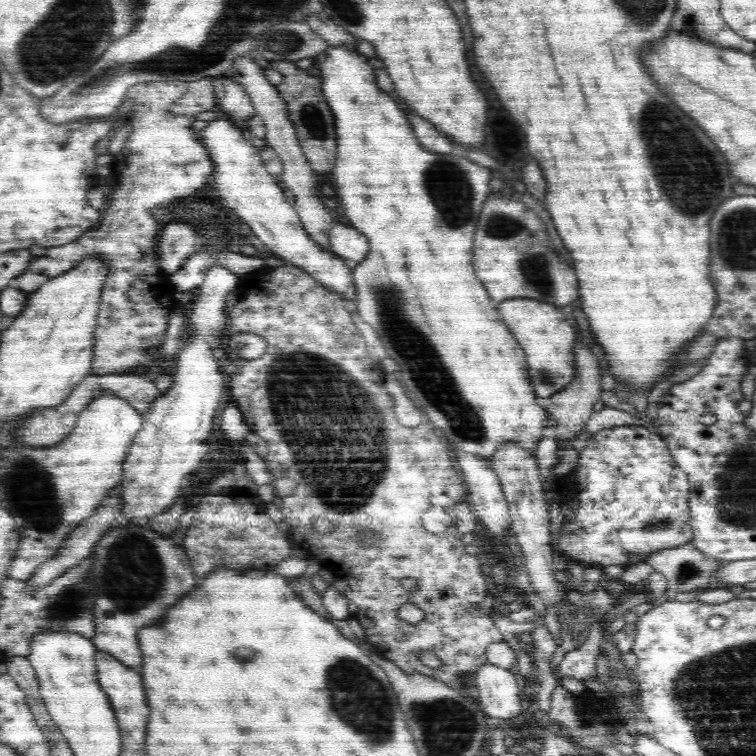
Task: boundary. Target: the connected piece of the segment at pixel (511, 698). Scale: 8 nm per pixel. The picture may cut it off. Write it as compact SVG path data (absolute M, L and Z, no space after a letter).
M484 664L477 672L478 692L475 694L482 712L492 718L514 718L520 714L519 680L511 669L500 668L492 664Z

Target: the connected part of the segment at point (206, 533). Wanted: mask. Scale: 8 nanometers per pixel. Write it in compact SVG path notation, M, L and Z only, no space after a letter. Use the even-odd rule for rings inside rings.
M206 496L196 511L196 520L183 534L183 551L198 576L206 576L216 566L228 568L274 568L292 554L288 538L258 504L242 496Z

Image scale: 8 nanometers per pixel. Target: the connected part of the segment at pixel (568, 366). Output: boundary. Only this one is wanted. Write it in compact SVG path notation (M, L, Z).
M510 299L496 306L499 315L524 349L533 388L540 398L556 394L569 386L577 374L573 346L577 341L577 326L568 322L561 307L532 299Z

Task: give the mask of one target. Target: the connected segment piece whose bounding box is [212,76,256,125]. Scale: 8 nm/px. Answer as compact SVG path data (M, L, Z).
M222 76L212 78L219 109L230 114L230 120L245 125L255 116L250 97L235 83L224 80Z

